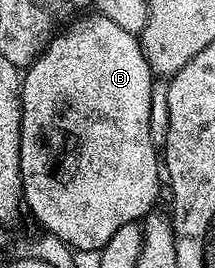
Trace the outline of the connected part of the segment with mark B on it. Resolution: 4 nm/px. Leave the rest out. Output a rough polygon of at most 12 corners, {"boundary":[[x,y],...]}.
{"boundary":[[106,16],[21,82],[24,207],[78,252],[154,211],[155,77]]}

